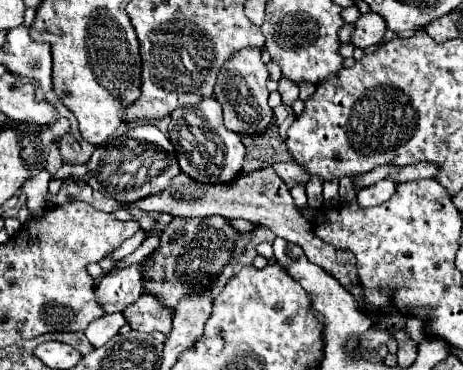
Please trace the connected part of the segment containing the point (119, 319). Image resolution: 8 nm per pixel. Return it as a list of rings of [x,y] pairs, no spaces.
[[[106,314],[102,318],[98,318],[96,322],[92,322],[86,328],[86,338],[94,348],[104,346],[112,336],[118,334],[118,330],[126,324],[126,318],[122,314]]]

